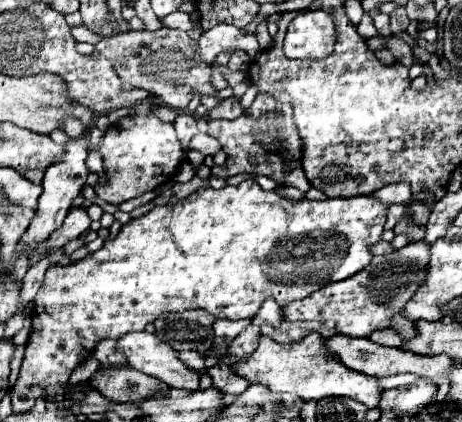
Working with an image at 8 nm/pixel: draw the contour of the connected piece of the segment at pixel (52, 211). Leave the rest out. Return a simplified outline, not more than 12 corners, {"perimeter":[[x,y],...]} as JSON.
{"perimeter":[[66,143],[44,171],[42,195],[22,245],[36,247],[64,221],[86,185],[88,147]]}

